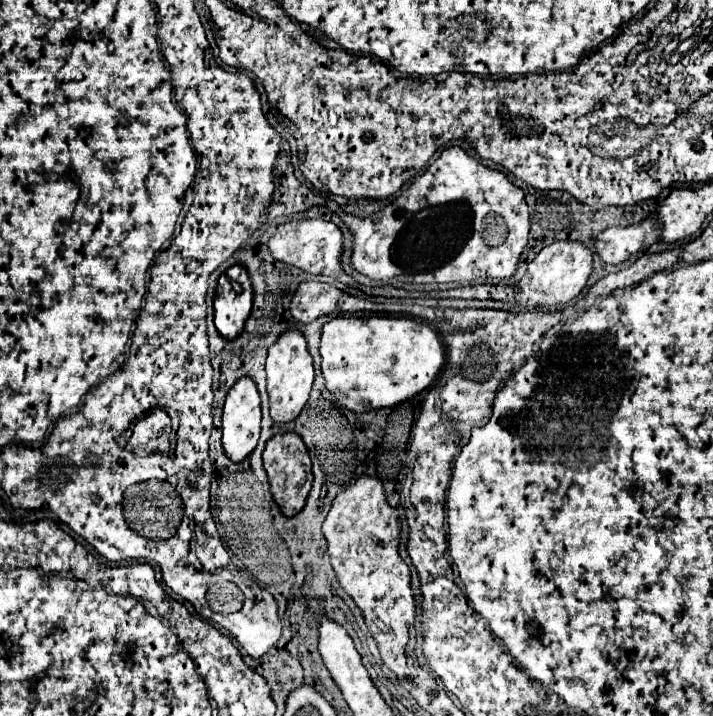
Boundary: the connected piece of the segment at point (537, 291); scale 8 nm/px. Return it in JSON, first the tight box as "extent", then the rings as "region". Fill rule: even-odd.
{"extent":[514,241,592,307],"region":[[[556,241],[544,247],[534,261],[530,261],[526,275],[520,279],[514,299],[530,307],[538,305],[562,305],[574,299],[584,287],[592,273],[592,251],[580,241]]]}

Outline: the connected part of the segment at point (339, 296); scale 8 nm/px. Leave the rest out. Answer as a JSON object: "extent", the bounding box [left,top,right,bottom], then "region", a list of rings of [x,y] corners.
{"extent":[290,281,366,323],"region":[[[304,281],[298,285],[292,303],[290,313],[296,321],[310,323],[322,315],[334,313],[334,311],[364,311],[366,299],[352,297],[346,291],[340,291],[328,283],[320,281]]]}

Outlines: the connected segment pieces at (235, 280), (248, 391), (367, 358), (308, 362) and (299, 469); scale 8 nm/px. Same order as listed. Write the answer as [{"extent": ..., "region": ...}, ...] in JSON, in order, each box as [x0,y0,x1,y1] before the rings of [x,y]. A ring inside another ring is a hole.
[{"extent":[214,265,254,339],"region":[[[232,265],[220,275],[214,295],[214,323],[222,337],[234,339],[240,335],[252,309],[252,297],[254,289],[248,271],[242,265]]]},{"extent":[222,377,260,461],"region":[[[240,377],[226,395],[222,445],[232,461],[246,459],[260,437],[260,395],[250,377]]]},{"extent":[322,317,446,411],"region":[[[334,317],[322,327],[322,375],[326,389],[350,411],[394,407],[424,391],[446,361],[434,329],[408,317]]]},{"extent":[266,329,314,423],"region":[[[288,329],[278,335],[276,343],[268,349],[266,359],[266,373],[268,373],[268,397],[270,397],[270,415],[276,423],[292,421],[300,415],[302,407],[308,401],[312,381],[314,381],[314,367],[312,357],[306,347],[306,339],[298,329]]]},{"extent":[264,433,312,517],"region":[[[278,433],[272,439],[268,439],[264,449],[264,469],[268,473],[270,491],[274,495],[274,501],[280,505],[280,509],[292,517],[296,515],[308,497],[308,491],[312,487],[312,463],[308,449],[298,433]]]}]

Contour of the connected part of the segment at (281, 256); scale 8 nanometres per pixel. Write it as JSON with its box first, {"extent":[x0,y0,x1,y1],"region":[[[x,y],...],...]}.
{"extent":[268,219,356,285],"region":[[[292,219],[288,223],[278,225],[274,237],[270,239],[268,247],[274,255],[274,259],[296,265],[308,273],[320,273],[320,275],[330,275],[334,279],[338,279],[340,283],[346,285],[354,285],[356,281],[342,269],[340,257],[344,251],[344,235],[340,231],[340,227],[332,221],[324,221],[324,219]]]}

